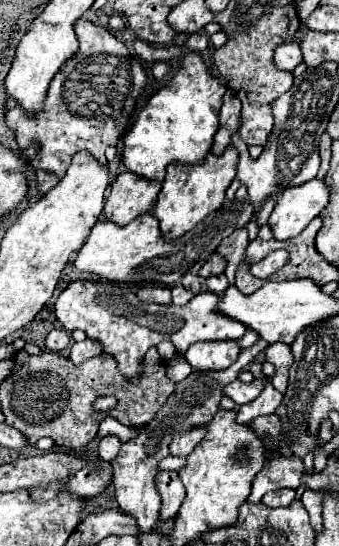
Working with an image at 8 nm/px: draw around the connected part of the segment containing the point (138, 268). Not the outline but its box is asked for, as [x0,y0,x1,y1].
[75,199,255,285]

